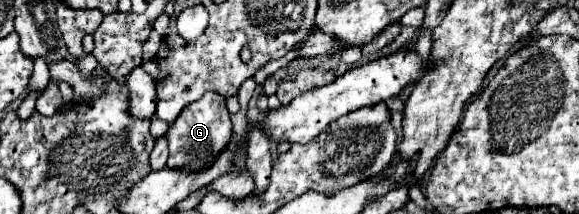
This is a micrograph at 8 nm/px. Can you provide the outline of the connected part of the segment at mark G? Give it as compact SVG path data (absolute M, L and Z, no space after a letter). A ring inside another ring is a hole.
M206 93L202 99L182 109L180 117L176 117L176 121L170 123L166 135L170 143L170 157L166 163L168 167L182 167L188 171L208 167L232 139L232 121L224 97L220 97L218 93Z

